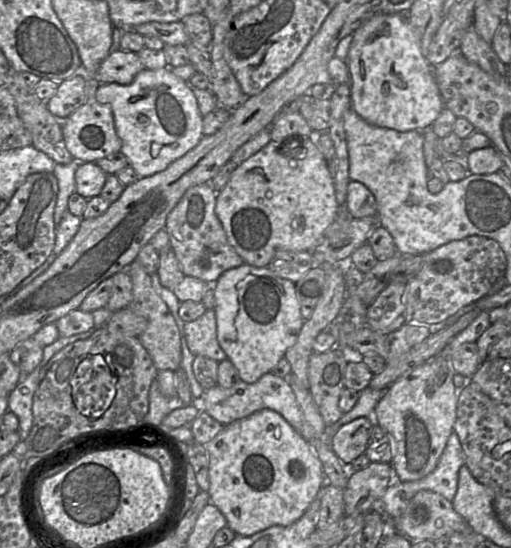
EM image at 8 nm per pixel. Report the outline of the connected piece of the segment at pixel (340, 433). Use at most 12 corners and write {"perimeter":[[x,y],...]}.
{"perimeter":[[359,417],[342,425],[331,447],[344,464],[366,452],[373,424]]}

